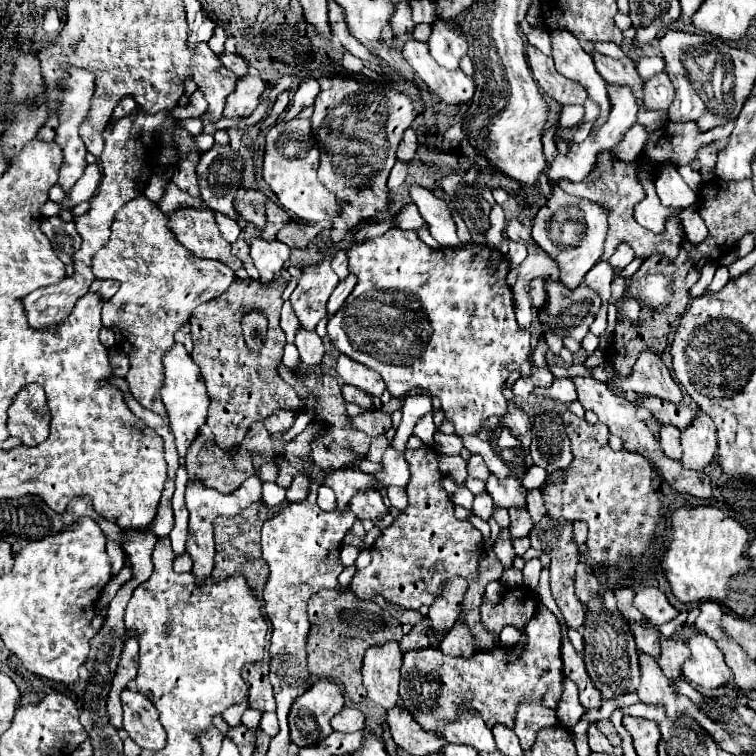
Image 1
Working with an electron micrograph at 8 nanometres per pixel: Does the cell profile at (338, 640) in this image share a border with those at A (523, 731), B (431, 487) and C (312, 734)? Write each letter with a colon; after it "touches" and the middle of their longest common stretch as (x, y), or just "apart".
A: apart
B: touches (358, 596)
C: touches (338, 685)

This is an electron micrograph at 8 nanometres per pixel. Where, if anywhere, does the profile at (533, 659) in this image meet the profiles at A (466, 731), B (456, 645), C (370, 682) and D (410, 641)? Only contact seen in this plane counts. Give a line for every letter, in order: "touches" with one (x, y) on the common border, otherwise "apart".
A: touches (481, 718)
B: touches (455, 655)
C: touches (400, 678)
D: touches (416, 648)

